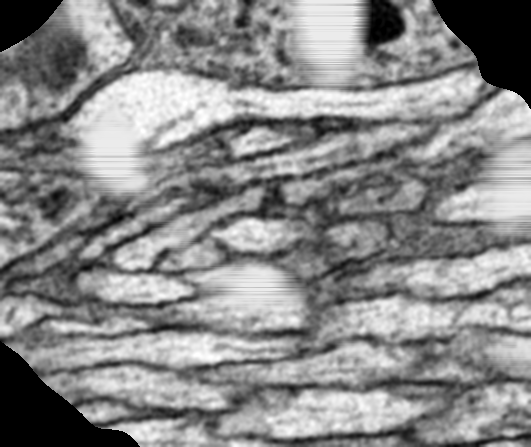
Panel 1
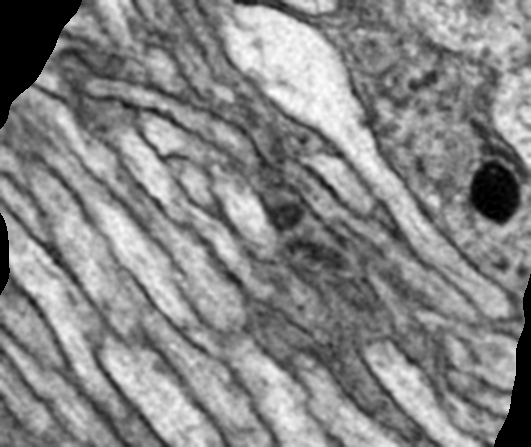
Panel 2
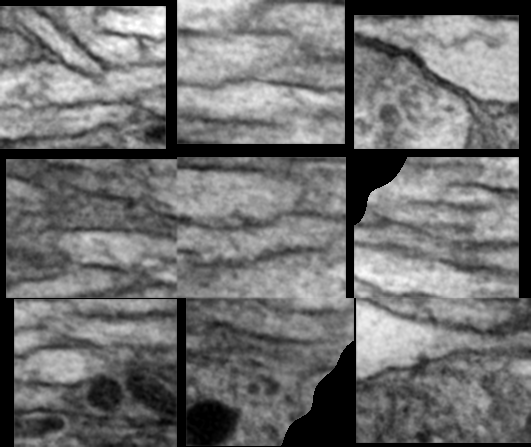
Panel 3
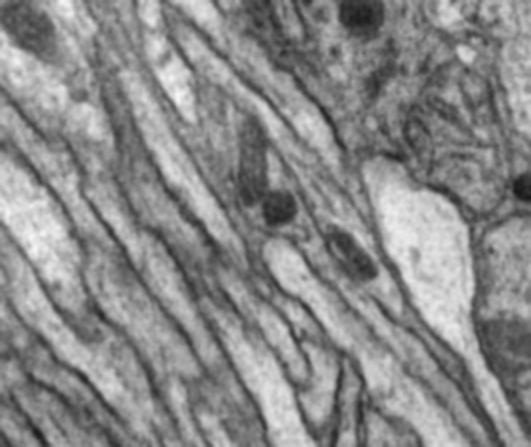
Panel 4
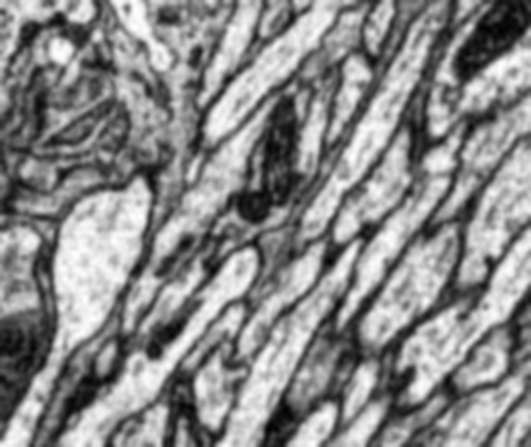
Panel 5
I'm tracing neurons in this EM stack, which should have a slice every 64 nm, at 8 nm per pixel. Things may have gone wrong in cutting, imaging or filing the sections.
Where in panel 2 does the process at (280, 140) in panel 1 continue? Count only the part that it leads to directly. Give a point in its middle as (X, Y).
(343, 181)

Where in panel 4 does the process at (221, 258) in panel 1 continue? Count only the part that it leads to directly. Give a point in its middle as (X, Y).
(303, 326)

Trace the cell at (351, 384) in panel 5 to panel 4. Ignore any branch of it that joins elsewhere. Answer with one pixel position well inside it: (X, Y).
(179, 409)

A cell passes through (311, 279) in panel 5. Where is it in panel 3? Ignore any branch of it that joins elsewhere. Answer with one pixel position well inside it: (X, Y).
(156, 20)

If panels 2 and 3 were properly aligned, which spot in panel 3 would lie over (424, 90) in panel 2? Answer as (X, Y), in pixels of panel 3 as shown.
(431, 426)

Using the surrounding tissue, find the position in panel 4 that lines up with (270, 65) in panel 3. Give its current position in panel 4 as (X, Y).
(132, 302)

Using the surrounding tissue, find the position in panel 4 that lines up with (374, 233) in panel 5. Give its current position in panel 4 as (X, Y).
(156, 233)

